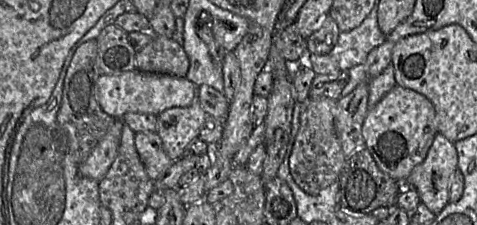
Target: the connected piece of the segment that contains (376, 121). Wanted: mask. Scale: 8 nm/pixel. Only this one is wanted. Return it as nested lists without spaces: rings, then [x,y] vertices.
[[[397,85],[368,111],[362,125],[365,148],[378,168],[398,182],[404,182],[413,169],[424,161],[437,134],[436,112],[431,101],[414,90]]]

